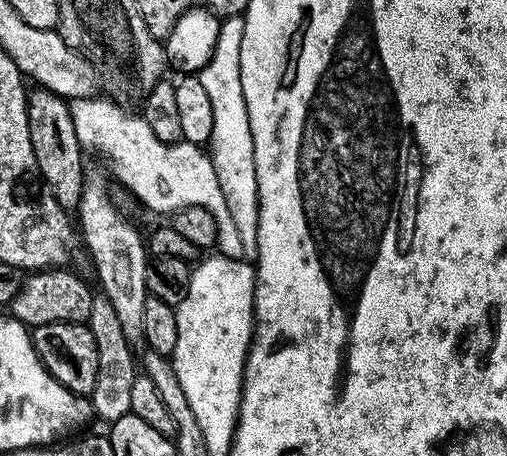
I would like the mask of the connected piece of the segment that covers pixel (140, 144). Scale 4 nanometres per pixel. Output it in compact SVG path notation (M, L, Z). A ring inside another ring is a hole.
M107 96L77 98L71 103L74 129L85 151L97 150L108 157L116 178L148 210L171 216L187 206L201 206L214 216L218 226L232 226L234 219L226 208L222 184L214 172L211 157L193 142L163 142L154 136L154 128L143 116L129 112Z

